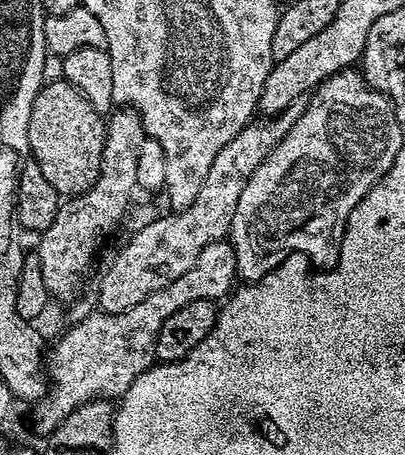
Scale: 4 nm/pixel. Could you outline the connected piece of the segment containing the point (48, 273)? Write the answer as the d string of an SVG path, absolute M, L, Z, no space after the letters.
M117 107L108 114L103 139L103 159L99 167L99 179L88 191L70 197L59 207L55 223L40 234L35 252L43 267L43 283L47 283L50 298L69 301L81 289L85 272L93 265L93 256L101 240L120 223L133 201L133 192L138 192L139 153L145 140L145 128L141 116L132 107Z

